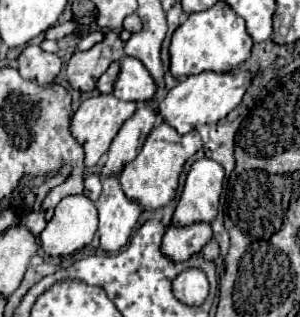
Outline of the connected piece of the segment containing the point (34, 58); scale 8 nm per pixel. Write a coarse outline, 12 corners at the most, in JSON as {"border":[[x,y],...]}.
{"border":[[29,44],[21,52],[19,74],[51,84],[61,70],[59,56]]}

